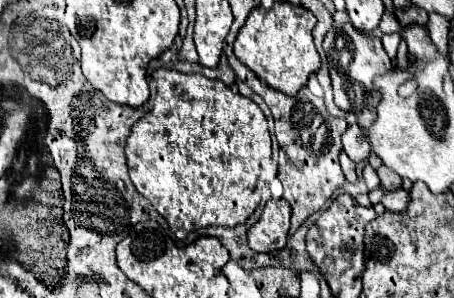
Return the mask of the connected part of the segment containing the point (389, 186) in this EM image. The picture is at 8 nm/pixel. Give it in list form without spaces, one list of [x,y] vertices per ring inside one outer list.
[[[381,166],[379,170],[377,170],[377,174],[379,174],[379,178],[381,178],[381,188],[385,190],[385,192],[395,192],[395,190],[399,190],[399,188],[403,188],[401,184],[401,178],[397,176],[397,174],[393,174],[393,170],[389,170],[387,166]]]

